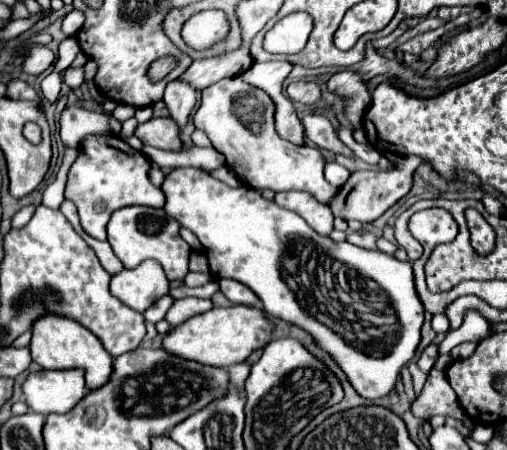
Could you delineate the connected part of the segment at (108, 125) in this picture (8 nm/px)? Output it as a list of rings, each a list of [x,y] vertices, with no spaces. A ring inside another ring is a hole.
[[[65,108],[61,114],[61,140],[67,146],[79,146],[79,142],[97,132],[113,132],[113,136],[119,136],[121,122],[113,118],[113,114],[103,112],[89,112],[83,108]]]

